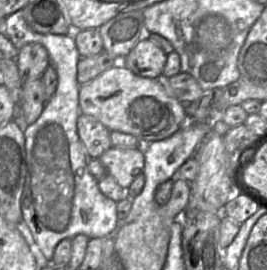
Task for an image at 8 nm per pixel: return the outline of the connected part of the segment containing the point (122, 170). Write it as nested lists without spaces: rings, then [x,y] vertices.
[[[110,147],[99,158],[107,175],[128,189],[144,170],[145,157],[138,148]]]

